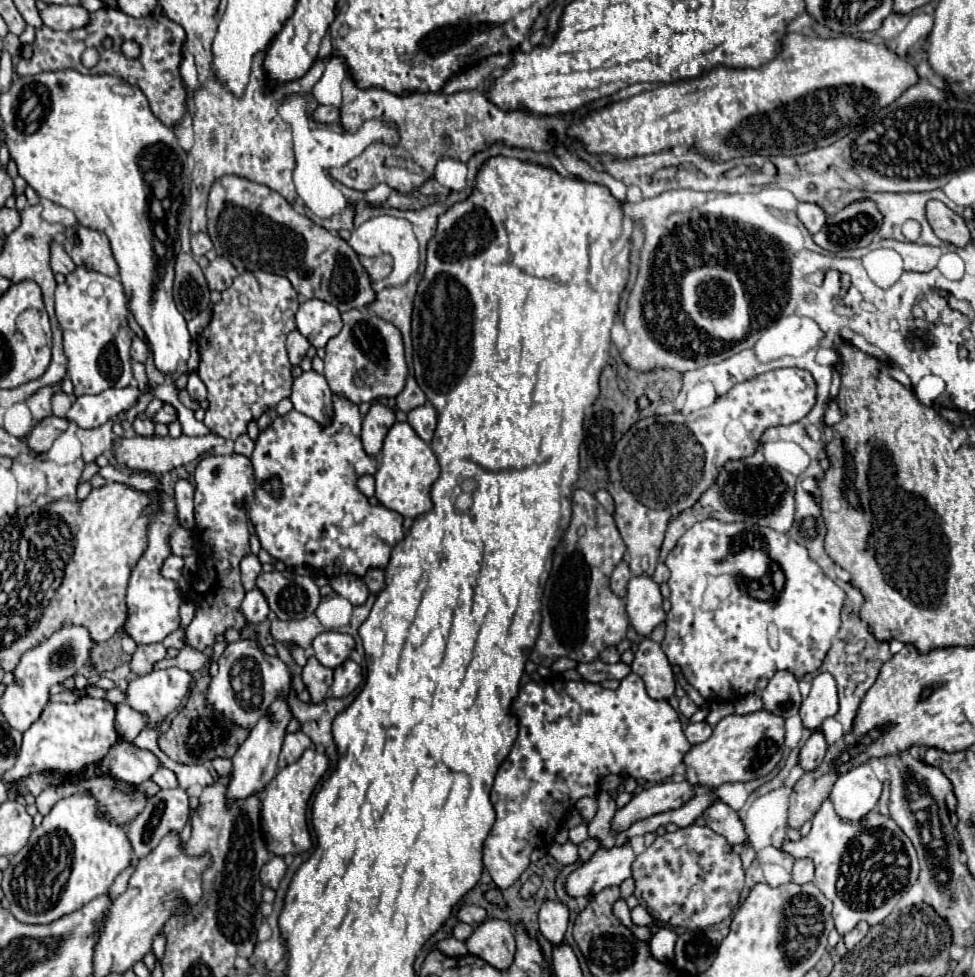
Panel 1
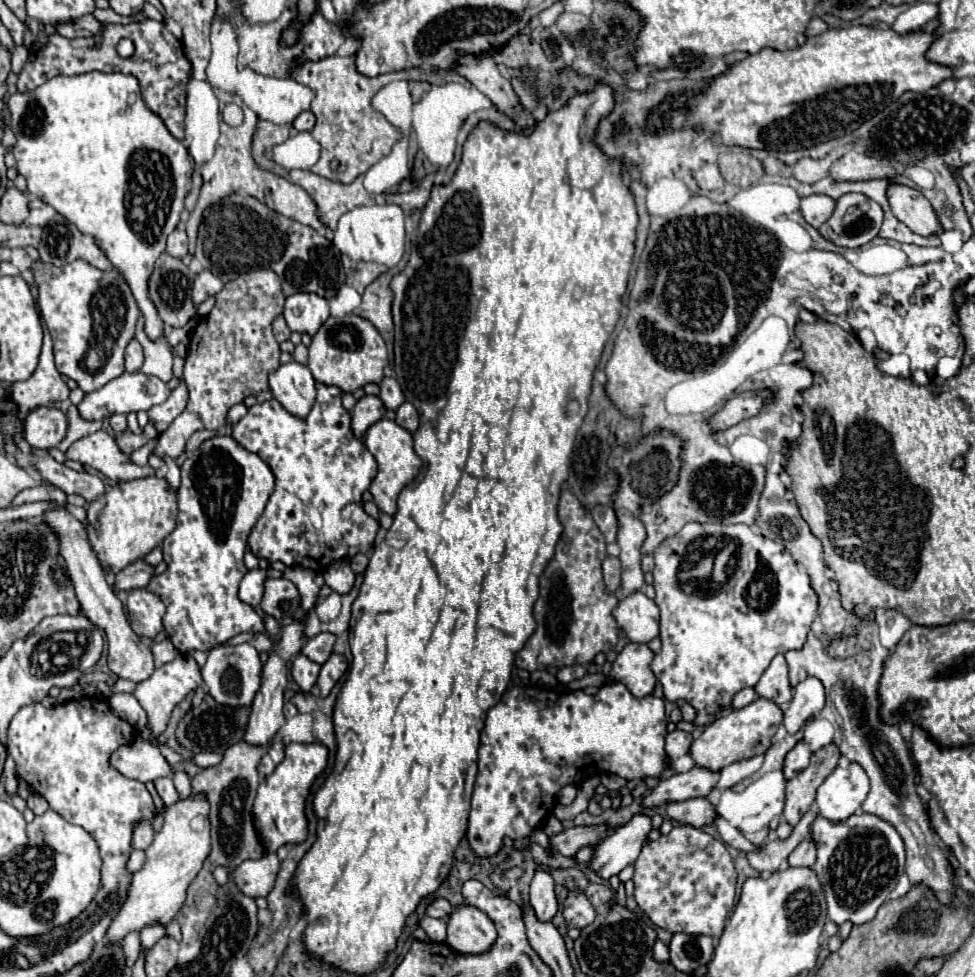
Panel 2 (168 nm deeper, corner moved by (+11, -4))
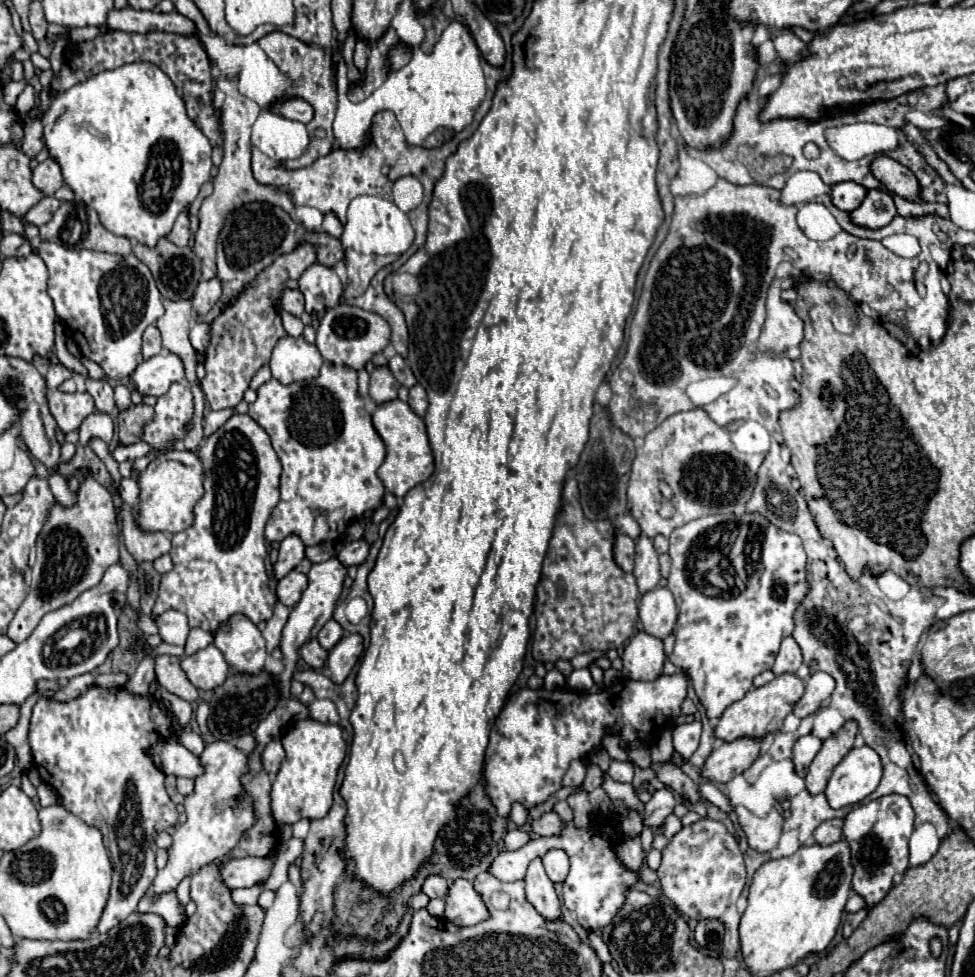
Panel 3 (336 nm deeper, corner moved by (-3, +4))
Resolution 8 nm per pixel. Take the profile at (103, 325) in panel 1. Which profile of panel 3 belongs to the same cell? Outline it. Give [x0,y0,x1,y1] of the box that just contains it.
[36,242,164,380]

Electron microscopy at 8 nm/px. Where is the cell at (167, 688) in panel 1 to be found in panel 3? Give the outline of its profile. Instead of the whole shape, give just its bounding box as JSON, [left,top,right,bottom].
[182,644,230,690]

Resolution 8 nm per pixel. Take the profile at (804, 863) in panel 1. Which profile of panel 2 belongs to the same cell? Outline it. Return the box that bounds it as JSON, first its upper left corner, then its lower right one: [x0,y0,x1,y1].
[788,838,816,868]

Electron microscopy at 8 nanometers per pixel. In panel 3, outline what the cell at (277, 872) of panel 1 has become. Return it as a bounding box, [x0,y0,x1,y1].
[220,858,272,888]

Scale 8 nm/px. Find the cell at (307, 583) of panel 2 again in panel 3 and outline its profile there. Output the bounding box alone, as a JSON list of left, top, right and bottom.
[278,558,348,696]

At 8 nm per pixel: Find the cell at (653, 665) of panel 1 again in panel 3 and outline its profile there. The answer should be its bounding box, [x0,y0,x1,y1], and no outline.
[622,632,664,680]

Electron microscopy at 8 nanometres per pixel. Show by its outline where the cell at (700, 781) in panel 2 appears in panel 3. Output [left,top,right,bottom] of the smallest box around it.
[702,736,762,784]

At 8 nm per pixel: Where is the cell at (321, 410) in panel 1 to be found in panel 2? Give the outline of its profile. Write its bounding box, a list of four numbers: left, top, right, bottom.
[270,362,316,418]

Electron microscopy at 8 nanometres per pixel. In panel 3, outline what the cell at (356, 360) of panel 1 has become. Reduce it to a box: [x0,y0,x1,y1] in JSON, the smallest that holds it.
[316,304,390,370]

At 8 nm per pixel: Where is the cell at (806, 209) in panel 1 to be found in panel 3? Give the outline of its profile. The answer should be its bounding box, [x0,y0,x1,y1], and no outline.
[830,182,868,212]

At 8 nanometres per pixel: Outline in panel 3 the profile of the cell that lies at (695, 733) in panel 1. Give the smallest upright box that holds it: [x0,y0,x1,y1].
[672,722,702,760]

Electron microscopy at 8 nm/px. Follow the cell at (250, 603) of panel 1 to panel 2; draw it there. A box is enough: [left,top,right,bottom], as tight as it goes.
[240,570,266,608]

